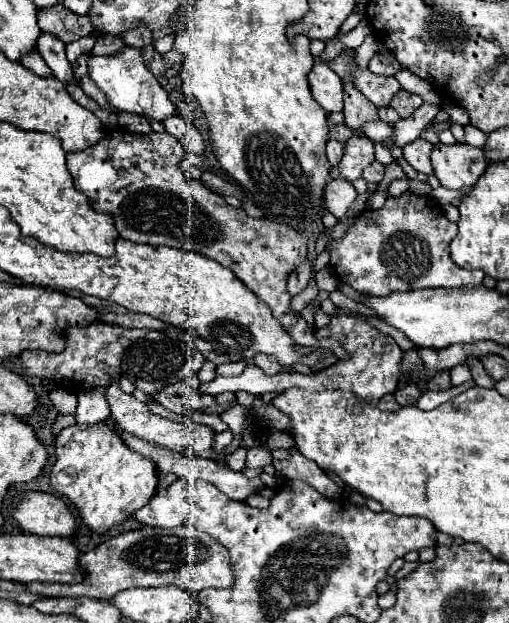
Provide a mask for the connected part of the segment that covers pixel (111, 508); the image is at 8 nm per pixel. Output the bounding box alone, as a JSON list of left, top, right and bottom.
[51,422,159,534]

